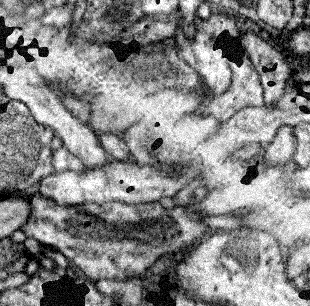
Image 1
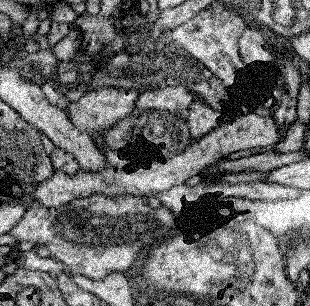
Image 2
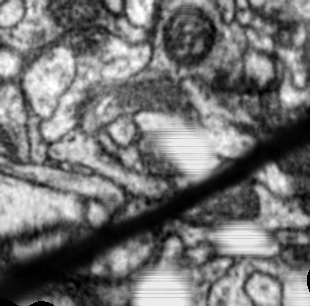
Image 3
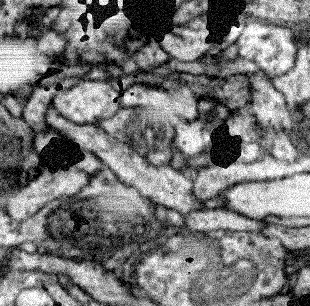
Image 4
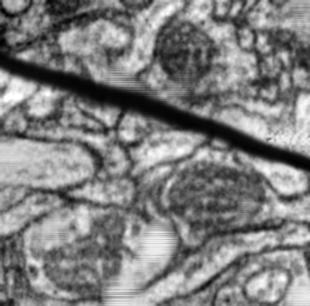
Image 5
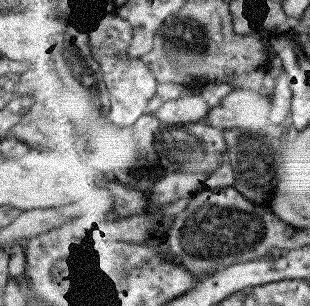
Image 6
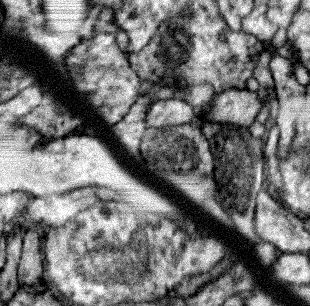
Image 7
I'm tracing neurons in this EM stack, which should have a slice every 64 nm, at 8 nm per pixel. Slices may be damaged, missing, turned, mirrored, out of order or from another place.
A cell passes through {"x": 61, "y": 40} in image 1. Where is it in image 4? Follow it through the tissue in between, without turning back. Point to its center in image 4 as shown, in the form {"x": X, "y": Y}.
{"x": 53, "y": 45}

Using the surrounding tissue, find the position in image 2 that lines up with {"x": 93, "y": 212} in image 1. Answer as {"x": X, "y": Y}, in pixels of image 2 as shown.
{"x": 79, "y": 212}

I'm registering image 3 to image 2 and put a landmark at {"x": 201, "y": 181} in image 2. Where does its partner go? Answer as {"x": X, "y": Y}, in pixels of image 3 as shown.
{"x": 120, "y": 204}

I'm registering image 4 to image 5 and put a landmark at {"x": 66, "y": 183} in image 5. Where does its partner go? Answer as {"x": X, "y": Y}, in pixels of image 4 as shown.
{"x": 239, "y": 214}

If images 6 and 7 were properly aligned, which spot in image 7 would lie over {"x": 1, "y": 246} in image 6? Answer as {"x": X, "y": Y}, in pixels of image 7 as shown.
{"x": 12, "y": 241}

